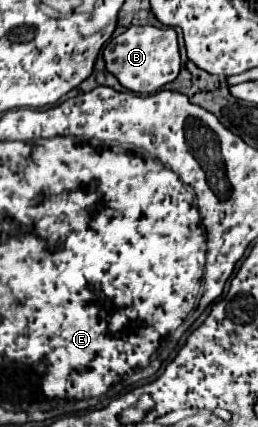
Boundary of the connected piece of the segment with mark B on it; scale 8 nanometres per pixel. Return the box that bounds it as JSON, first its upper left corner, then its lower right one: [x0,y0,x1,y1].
[104,27,180,95]

